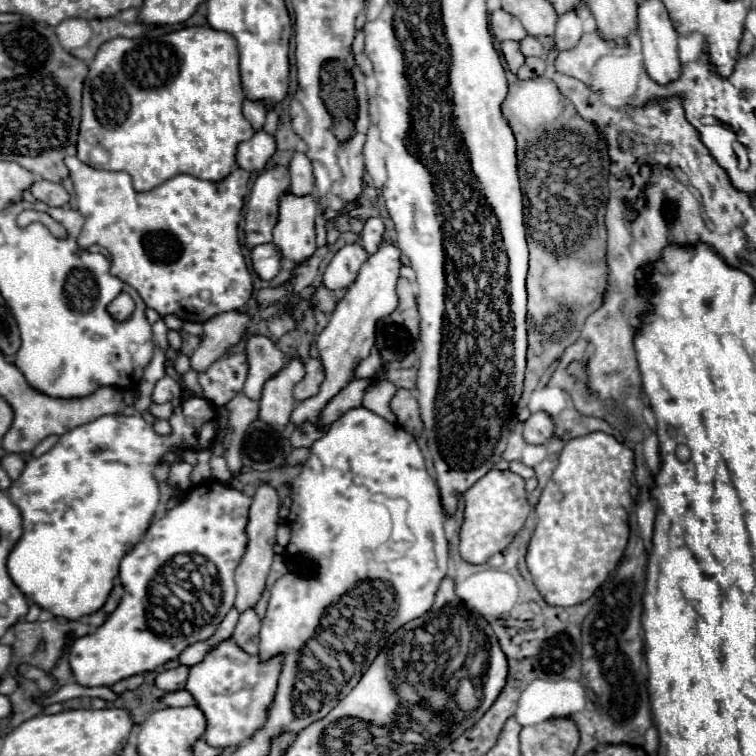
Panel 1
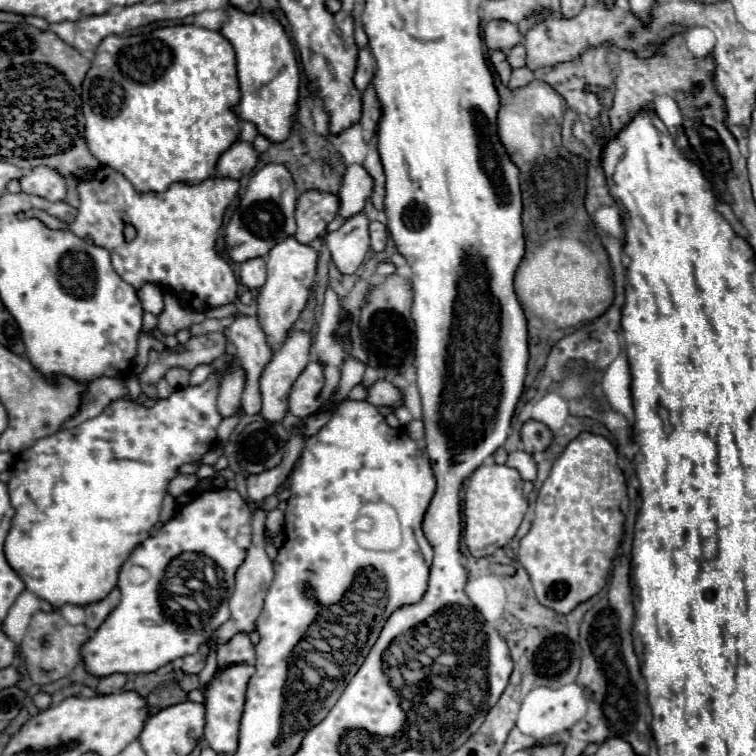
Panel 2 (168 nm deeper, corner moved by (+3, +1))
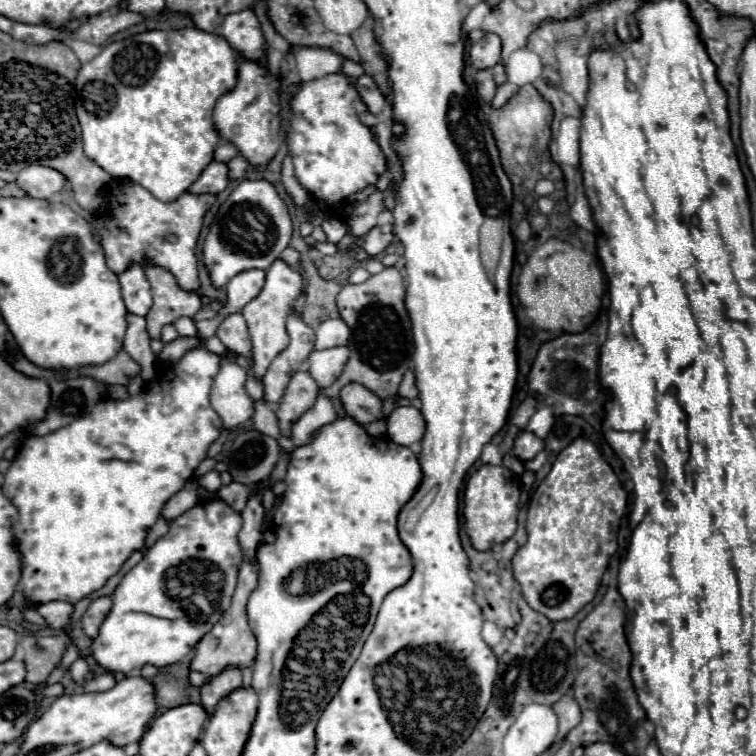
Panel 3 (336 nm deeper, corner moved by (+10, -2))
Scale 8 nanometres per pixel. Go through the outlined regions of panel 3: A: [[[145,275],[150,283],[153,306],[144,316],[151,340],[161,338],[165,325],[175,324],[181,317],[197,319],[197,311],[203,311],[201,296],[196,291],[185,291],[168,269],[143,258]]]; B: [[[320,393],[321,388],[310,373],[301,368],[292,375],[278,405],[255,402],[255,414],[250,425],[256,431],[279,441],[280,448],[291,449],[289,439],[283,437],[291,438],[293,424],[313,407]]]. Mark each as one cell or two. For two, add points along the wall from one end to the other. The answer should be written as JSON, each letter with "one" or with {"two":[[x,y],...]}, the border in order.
{"A":"one","B":{"two":[[277,405],[275,415],[279,432],[283,436]]}}

